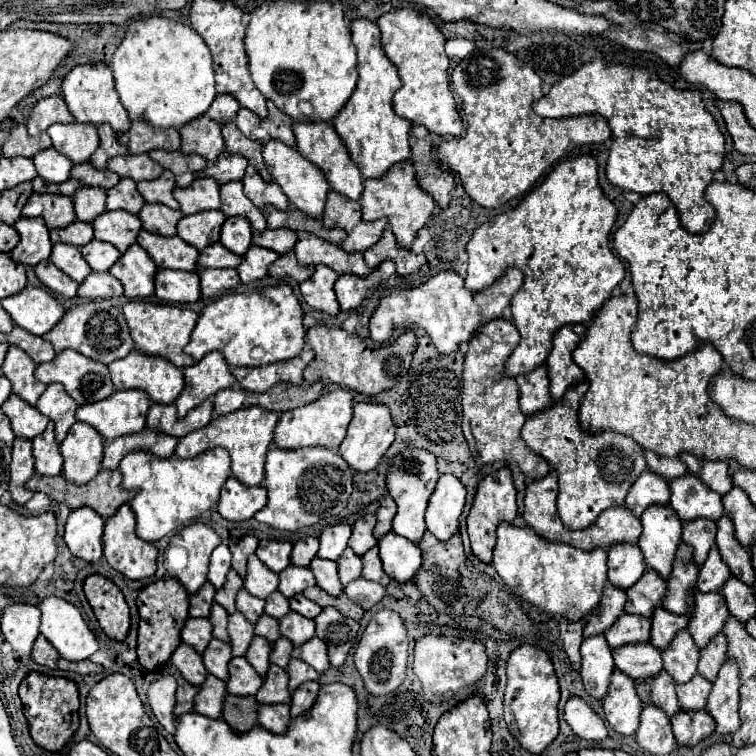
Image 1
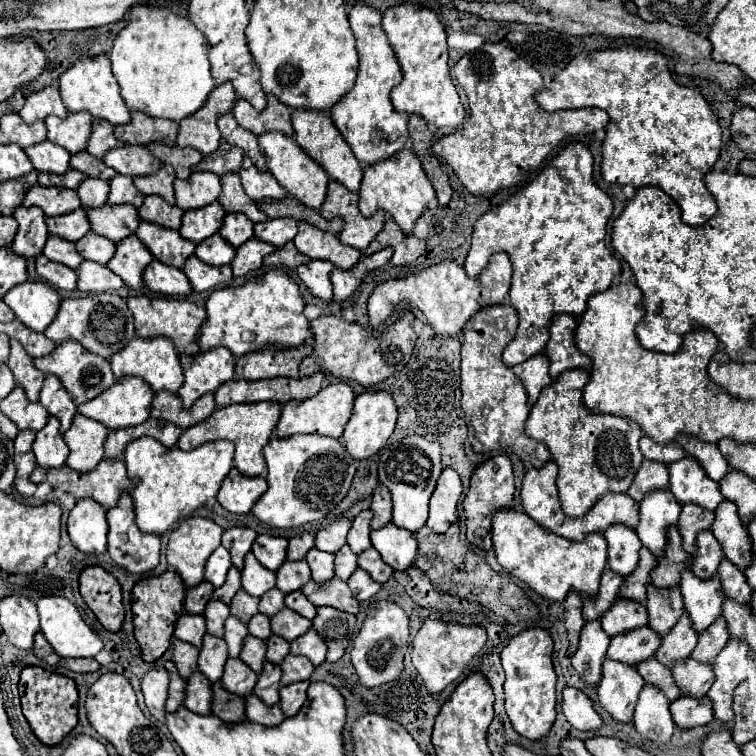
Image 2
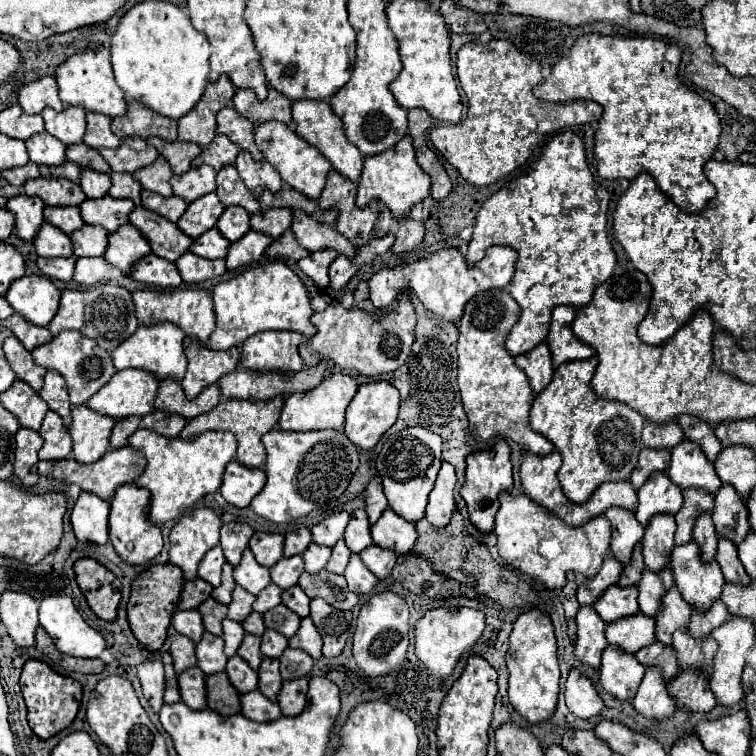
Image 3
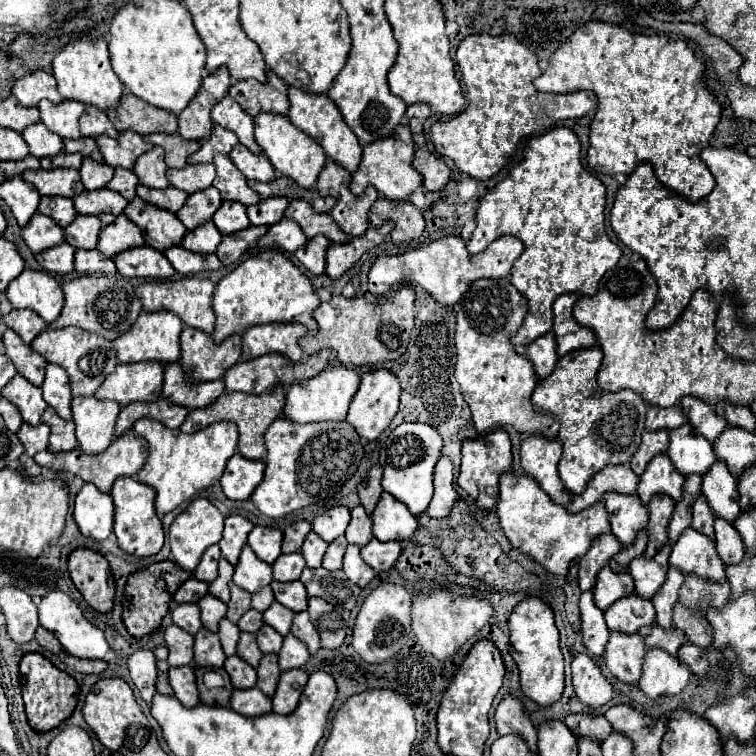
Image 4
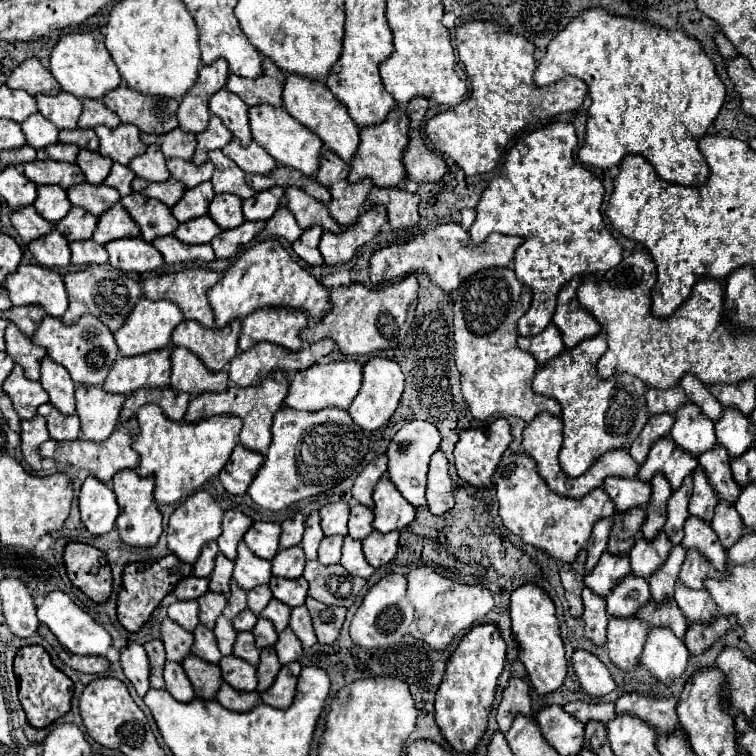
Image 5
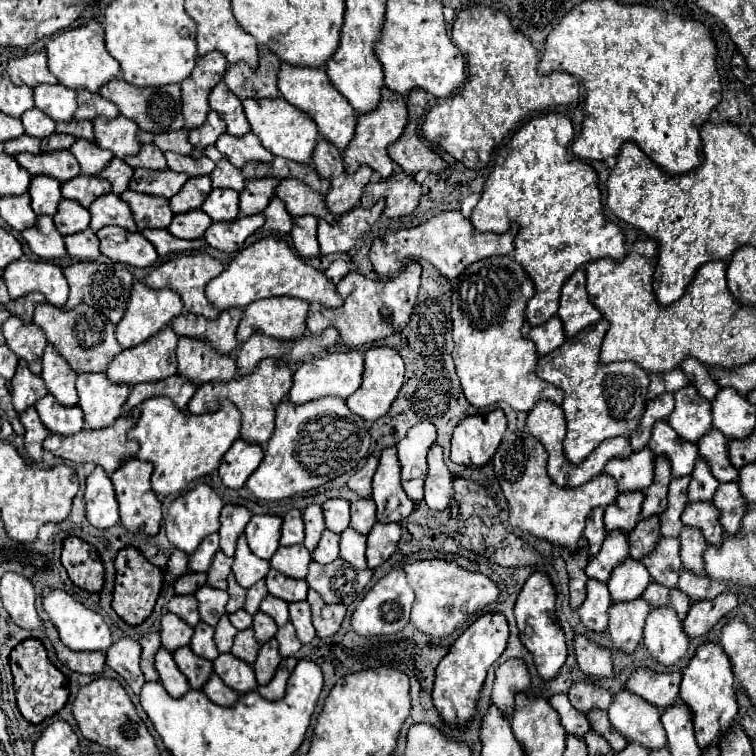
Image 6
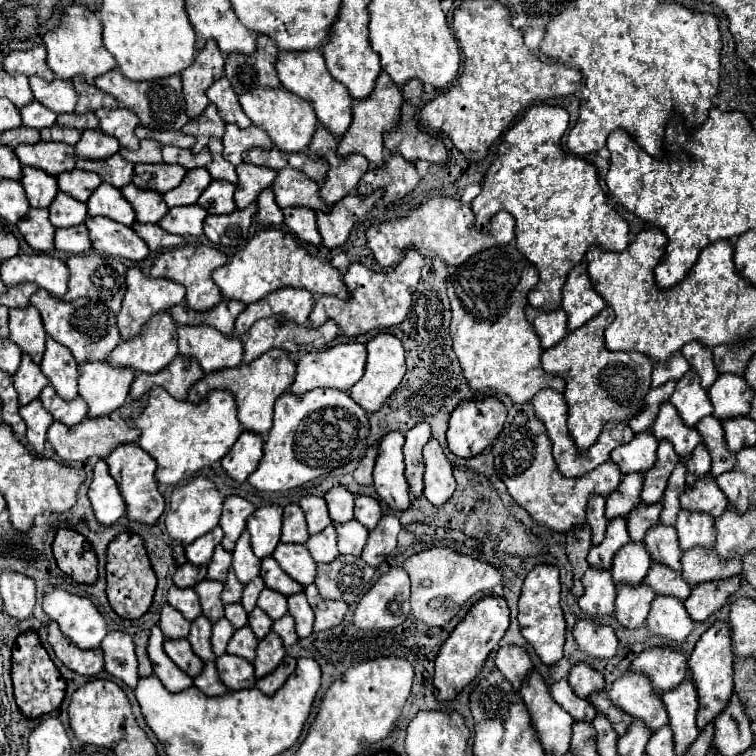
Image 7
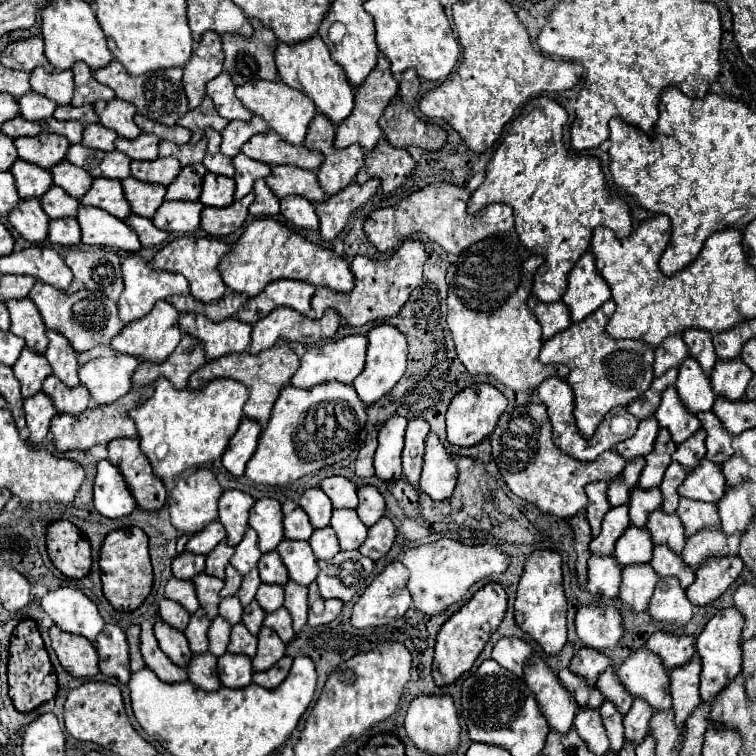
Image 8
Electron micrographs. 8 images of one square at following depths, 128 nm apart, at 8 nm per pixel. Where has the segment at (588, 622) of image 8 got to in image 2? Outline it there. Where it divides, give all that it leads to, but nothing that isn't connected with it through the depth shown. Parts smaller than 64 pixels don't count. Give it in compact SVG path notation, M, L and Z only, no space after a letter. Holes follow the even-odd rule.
M566 686L564 688L564 700L562 700L562 710L566 720L578 728L578 730L596 730L602 726L600 714L594 710L592 700L578 688Z

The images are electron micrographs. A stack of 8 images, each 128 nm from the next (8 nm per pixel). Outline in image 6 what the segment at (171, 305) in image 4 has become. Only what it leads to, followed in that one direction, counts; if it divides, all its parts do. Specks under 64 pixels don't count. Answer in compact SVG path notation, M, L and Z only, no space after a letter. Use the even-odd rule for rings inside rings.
M198 252L198 254L176 254L172 260L168 260L168 262L156 266L156 268L146 276L144 282L146 282L150 288L172 288L172 290L176 290L176 292L182 296L184 308L186 308L188 312L200 314L200 316L204 316L204 318L212 318L212 320L214 320L220 312L218 312L218 308L206 298L204 288L206 288L206 284L208 284L214 276L218 276L222 270L224 270L224 264L222 264L220 260L216 260L216 258L212 258L210 254L200 254L200 252Z

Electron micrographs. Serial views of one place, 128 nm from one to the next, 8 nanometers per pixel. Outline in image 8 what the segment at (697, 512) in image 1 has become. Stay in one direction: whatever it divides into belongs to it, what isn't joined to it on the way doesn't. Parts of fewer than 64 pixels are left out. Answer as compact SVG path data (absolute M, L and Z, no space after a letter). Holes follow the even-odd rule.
M692 356L682 360L680 364L676 390L680 394L680 400L686 404L686 408L694 414L708 412L716 398L710 378L702 372L700 364Z

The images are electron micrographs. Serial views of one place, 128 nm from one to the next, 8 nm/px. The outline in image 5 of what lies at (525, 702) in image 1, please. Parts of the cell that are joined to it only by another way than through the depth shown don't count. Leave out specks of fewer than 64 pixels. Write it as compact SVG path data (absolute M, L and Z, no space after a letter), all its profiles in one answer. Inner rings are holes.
M524 584L512 592L510 614L512 614L512 634L516 636L518 642L518 658L526 666L532 686L536 688L538 694L558 690L566 678L568 666L564 658L564 644L560 638L554 602L540 586Z

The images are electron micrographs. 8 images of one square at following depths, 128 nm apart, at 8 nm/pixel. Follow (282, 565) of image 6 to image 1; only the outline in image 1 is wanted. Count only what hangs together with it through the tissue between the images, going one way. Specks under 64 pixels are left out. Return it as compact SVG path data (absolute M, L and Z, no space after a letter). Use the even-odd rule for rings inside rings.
M288 566L280 572L280 586L278 590L286 596L286 598L292 598L294 594L300 594L304 592L306 588L314 586L316 580L314 580L314 574L310 572L310 568L302 568L302 566Z

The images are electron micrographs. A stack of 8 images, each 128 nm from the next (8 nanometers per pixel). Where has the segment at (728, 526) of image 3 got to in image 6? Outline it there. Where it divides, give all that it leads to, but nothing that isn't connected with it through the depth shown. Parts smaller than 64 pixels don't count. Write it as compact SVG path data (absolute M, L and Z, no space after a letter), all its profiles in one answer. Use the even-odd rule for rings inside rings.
M710 428L710 432L706 432L702 440L698 440L698 450L700 456L710 464L710 470L718 482L738 480L738 470L728 458L728 440L726 436L722 436L722 432Z

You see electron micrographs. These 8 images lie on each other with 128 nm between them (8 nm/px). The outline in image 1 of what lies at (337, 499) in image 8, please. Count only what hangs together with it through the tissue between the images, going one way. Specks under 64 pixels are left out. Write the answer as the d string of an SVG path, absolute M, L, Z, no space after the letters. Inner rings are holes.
M336 524L336 526L324 528L324 532L318 538L320 540L318 556L326 558L326 560L338 560L342 550L348 546L350 530L352 530L350 524Z

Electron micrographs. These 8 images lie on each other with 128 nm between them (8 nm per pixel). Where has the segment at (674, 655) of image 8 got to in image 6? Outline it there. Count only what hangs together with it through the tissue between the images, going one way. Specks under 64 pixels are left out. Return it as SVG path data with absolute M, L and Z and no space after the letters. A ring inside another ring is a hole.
M640 668L628 678L626 690L638 694L656 708L666 708L678 700L680 680L680 672L654 672L650 668Z

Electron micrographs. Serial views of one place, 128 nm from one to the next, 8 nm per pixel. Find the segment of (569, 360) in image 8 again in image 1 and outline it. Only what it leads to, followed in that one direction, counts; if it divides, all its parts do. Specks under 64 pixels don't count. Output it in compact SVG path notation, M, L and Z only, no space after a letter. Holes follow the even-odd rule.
M588 382L570 386L570 390L548 408L548 414L532 414L522 426L522 438L530 450L544 456L558 472L558 514L566 528L582 530L594 524L600 512L616 504L624 504L624 498L634 480L646 470L644 452L636 440L618 432L586 434L578 424L578 406L588 390ZM584 460L592 460L584 464Z

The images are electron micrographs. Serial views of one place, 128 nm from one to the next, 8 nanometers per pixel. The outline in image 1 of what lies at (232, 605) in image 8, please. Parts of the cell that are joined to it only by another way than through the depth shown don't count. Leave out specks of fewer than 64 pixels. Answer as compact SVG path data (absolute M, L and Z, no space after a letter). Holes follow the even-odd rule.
M264 614L264 616L256 622L254 632L256 632L258 636L264 636L264 638L268 638L270 642L274 642L274 640L280 638L280 632L278 632L278 620L274 620L272 616L266 616L266 614Z

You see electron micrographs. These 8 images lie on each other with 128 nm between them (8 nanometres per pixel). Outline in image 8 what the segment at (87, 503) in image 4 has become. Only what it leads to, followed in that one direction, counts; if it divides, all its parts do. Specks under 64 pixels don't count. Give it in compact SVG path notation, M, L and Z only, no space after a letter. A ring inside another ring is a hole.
M108 460L98 462L94 506L106 518L122 518L138 508L136 498L132 496L126 480L122 478L122 472Z

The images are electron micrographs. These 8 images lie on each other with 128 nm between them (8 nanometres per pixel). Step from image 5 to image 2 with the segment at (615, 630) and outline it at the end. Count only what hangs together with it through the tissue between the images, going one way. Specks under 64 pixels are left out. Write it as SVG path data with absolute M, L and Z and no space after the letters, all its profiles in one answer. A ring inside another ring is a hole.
M604 658L602 680L598 682L598 700L618 722L632 722L644 678L630 664Z

